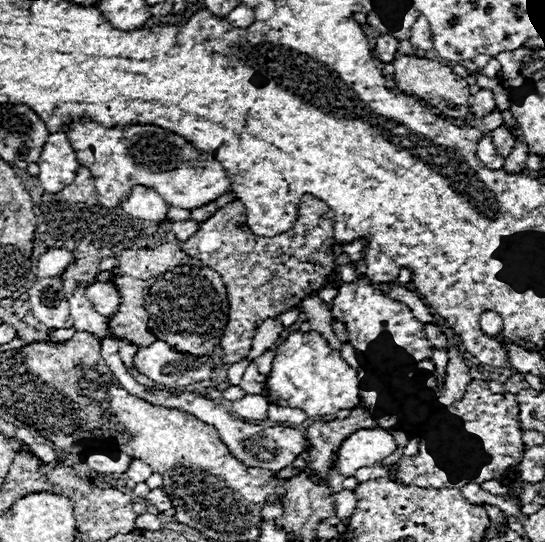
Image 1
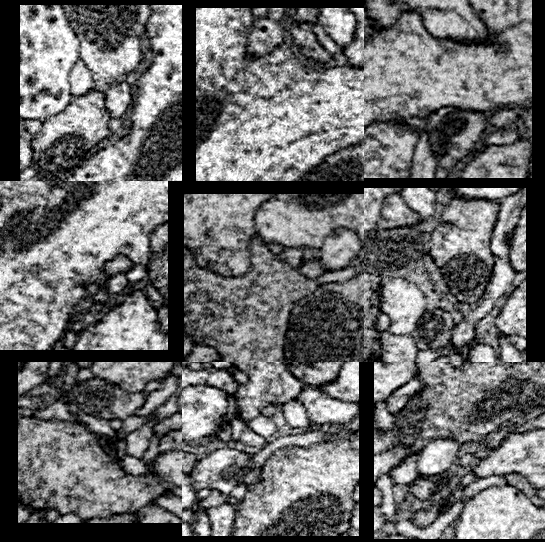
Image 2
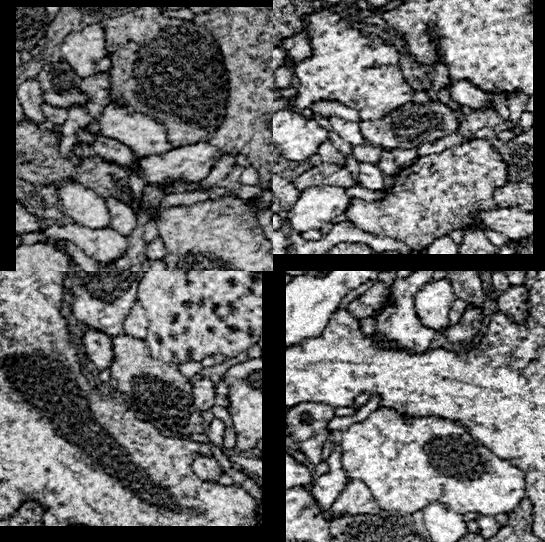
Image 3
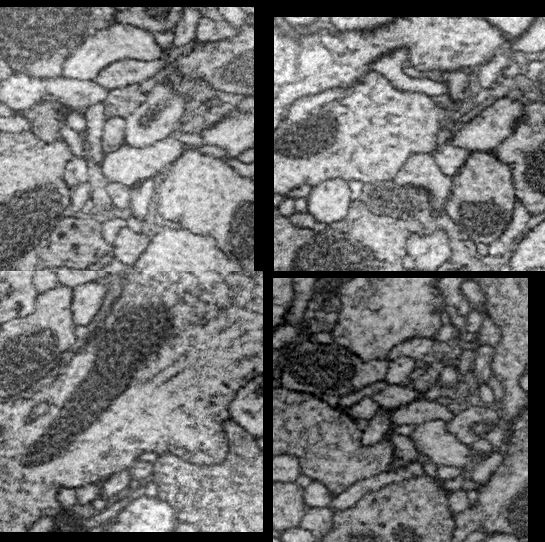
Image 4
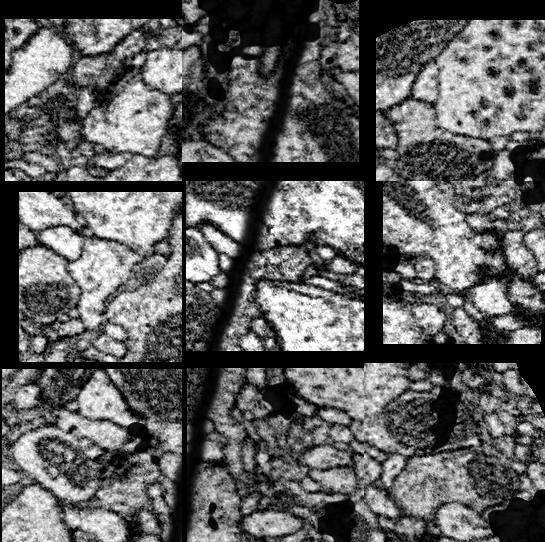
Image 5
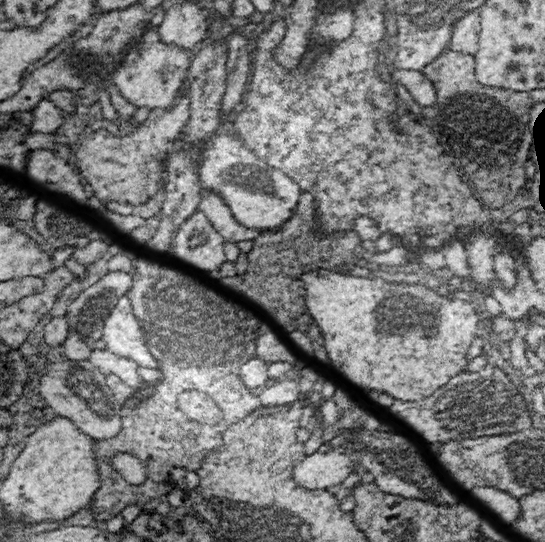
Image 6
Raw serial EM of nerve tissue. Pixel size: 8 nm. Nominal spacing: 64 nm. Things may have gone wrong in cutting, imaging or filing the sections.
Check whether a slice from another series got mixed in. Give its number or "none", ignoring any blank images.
none

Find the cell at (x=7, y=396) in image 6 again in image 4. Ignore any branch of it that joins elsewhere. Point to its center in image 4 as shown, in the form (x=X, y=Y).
(x=244, y=65)

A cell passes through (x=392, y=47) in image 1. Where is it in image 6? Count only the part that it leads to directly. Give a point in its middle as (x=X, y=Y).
(x=423, y=93)

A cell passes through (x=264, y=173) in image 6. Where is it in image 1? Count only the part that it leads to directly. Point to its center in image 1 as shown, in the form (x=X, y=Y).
(x=144, y=155)

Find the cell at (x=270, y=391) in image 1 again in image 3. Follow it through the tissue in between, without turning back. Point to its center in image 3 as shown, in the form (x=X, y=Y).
(x=294, y=138)

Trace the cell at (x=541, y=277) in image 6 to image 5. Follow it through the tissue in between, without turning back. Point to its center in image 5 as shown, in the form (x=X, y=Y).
(x=522, y=261)

